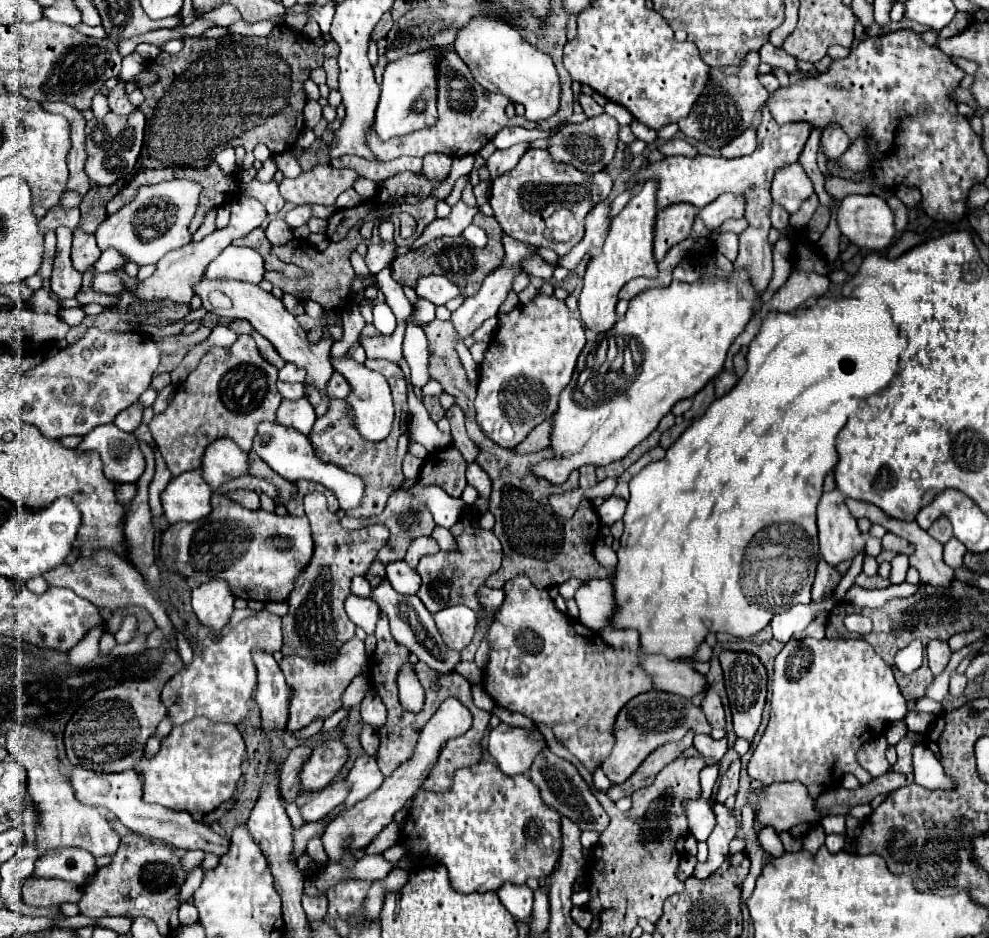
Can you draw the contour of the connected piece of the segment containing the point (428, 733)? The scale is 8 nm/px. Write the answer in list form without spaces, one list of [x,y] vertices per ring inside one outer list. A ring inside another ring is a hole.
[[[448,697],[440,705],[440,709],[430,717],[430,721],[424,725],[424,729],[420,731],[412,757],[406,763],[402,763],[390,777],[386,777],[384,783],[380,785],[380,789],[370,793],[364,801],[358,801],[348,813],[342,813],[340,817],[336,817],[336,821],[332,821],[332,825],[328,825],[328,829],[322,835],[322,843],[324,843],[328,857],[338,861],[342,857],[342,849],[346,845],[346,839],[352,839],[350,841],[352,851],[366,847],[392,821],[394,813],[400,811],[414,797],[414,793],[426,781],[432,767],[436,767],[438,755],[440,755],[440,749],[444,747],[444,743],[454,737],[464,735],[470,729],[470,725],[472,725],[470,711],[462,705],[462,701],[458,697]]]

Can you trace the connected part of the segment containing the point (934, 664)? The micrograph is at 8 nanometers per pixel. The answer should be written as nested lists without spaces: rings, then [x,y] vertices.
[[[930,641],[926,645],[926,655],[928,655],[930,669],[932,669],[934,677],[936,677],[946,669],[946,665],[950,661],[950,655],[952,655],[952,649],[944,641]]]

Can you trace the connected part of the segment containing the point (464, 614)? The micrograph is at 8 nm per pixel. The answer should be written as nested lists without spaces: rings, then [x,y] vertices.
[[[456,605],[456,607],[448,607],[442,609],[440,613],[434,615],[438,631],[444,639],[444,643],[450,649],[462,651],[464,647],[470,645],[474,633],[476,633],[476,625],[478,625],[478,615],[464,607],[464,605]]]

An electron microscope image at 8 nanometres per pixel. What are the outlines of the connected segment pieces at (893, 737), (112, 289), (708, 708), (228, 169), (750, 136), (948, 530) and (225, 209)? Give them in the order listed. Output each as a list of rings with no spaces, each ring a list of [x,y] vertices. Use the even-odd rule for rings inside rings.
[[[896,721],[888,731],[886,731],[886,739],[888,743],[898,743],[900,739],[904,739],[908,735],[908,727],[904,721]]]
[[[95,272],[93,278],[93,289],[100,293],[118,295],[118,293],[124,289],[124,286],[118,276],[113,273]]]
[[[708,691],[704,701],[702,701],[702,711],[706,713],[706,719],[708,723],[714,727],[714,729],[722,729],[724,727],[724,707],[722,707],[722,701],[720,701],[720,695],[714,693],[714,691]]]
[[[226,147],[224,151],[220,151],[220,153],[216,155],[216,163],[220,163],[218,167],[220,167],[226,175],[230,175],[230,179],[236,177],[236,157],[234,157],[234,149],[232,149],[232,147]]]
[[[750,125],[744,133],[740,133],[736,139],[732,139],[728,145],[722,147],[722,157],[742,157],[756,149],[756,127]]]
[[[936,519],[934,523],[932,523],[932,527],[928,529],[928,533],[936,539],[936,541],[940,541],[942,545],[952,537],[952,525],[950,525],[950,521],[948,519]]]
[[[224,203],[217,209],[216,228],[222,229],[226,227],[230,220],[230,203]]]

